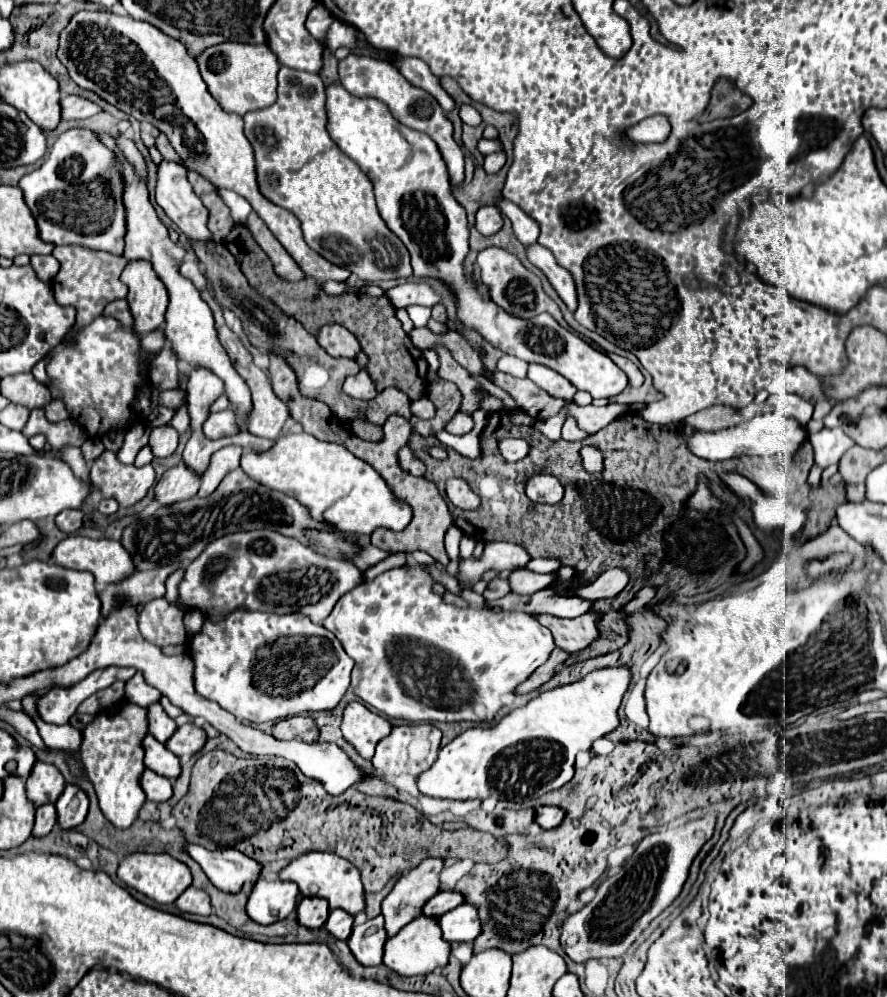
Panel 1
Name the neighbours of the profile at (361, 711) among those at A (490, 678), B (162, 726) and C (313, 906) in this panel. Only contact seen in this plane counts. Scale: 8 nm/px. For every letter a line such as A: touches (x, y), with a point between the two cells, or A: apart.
A: touches (383, 715)
B: apart
C: apart

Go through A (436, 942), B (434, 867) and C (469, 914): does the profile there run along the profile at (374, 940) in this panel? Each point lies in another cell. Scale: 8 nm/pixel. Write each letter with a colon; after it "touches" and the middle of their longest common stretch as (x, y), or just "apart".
A: touches (382, 950)
B: touches (384, 925)
C: apart

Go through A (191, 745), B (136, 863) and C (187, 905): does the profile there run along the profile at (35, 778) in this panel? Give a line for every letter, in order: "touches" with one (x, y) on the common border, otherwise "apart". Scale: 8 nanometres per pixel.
A: apart
B: apart
C: apart

